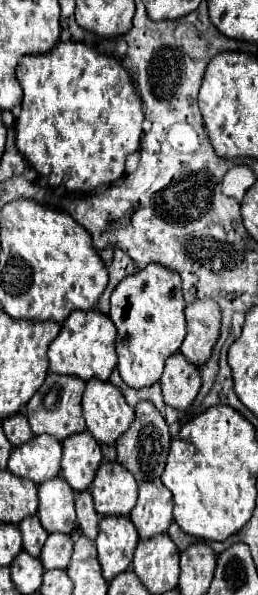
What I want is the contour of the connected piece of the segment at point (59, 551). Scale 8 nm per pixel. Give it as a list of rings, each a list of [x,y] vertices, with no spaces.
[[[59,532],[49,534],[47,544],[43,546],[43,552],[41,552],[41,562],[45,570],[67,568],[71,552],[73,552],[73,540],[67,534],[59,534]]]

